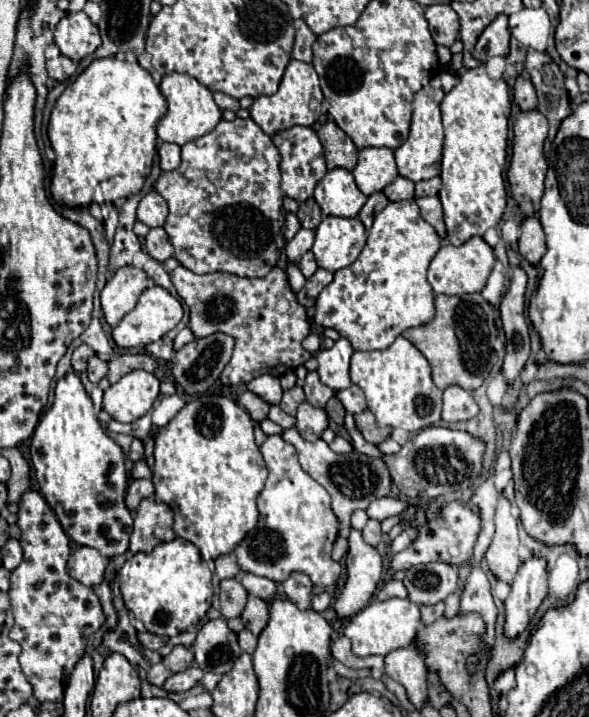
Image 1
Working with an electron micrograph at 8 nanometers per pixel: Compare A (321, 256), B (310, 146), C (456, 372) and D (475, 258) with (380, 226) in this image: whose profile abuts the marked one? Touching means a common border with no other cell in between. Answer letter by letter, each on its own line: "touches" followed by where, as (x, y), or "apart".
A: touches (356, 258)
B: apart
C: touches (424, 323)
D: touches (428, 268)

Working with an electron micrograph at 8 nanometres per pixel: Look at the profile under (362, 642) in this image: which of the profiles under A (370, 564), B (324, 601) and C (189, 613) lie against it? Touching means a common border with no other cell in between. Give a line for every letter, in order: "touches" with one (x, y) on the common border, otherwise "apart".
A: touches (360, 609)
B: apart
C: apart

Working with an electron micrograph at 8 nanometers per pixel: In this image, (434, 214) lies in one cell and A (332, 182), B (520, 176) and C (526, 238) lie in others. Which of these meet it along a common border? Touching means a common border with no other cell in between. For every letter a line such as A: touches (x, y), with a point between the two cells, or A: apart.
A: apart
B: apart
C: apart

